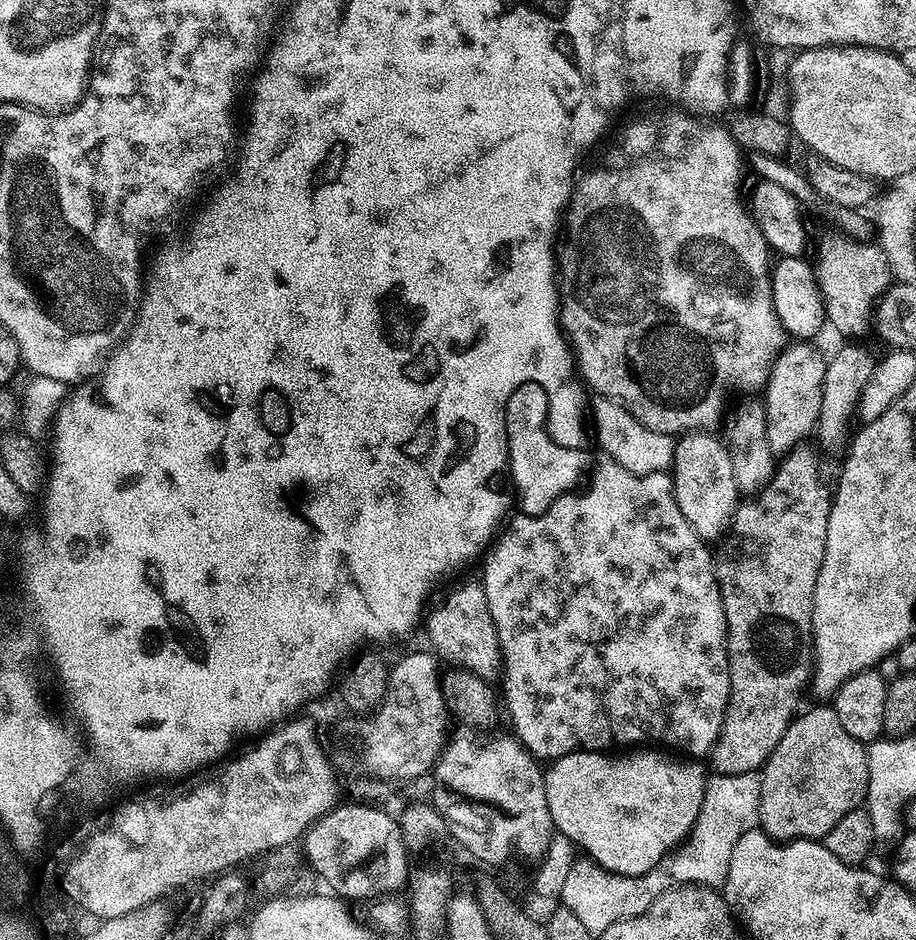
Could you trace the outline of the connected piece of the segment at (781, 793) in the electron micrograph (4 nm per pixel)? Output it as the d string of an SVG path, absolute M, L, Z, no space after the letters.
M832 707L802 712L762 765L758 827L777 842L820 840L850 810L861 807L868 795L867 747L846 734Z

